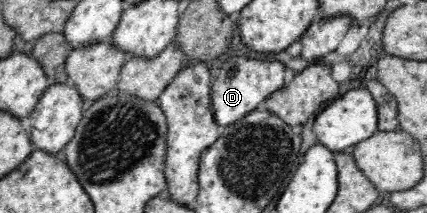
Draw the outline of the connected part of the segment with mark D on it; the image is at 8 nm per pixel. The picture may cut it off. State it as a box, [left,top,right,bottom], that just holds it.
[210,55,285,129]

